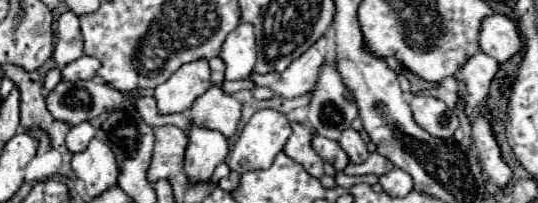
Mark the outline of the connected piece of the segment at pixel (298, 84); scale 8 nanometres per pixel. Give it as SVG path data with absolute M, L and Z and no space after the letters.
M322 36L316 44L312 44L300 58L296 58L282 74L250 74L250 82L254 86L268 86L274 94L280 94L284 98L296 98L302 94L308 94L314 90L318 74L322 70L322 64L328 56L326 52L326 38Z

